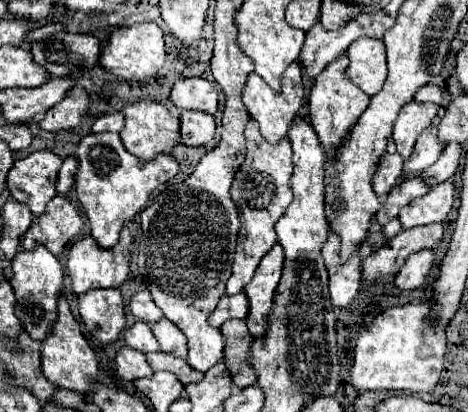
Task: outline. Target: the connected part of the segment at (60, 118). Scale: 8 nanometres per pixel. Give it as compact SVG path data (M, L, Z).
M72 86L62 98L62 102L58 102L46 112L44 120L38 126L48 132L76 128L80 124L82 114L88 112L88 106L90 106L88 92L82 86Z

